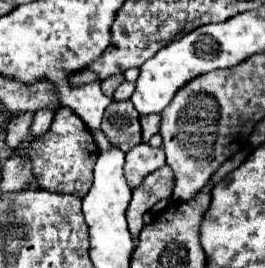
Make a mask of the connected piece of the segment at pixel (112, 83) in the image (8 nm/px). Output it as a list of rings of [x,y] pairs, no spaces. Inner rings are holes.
[[[116,74],[116,76],[110,76],[110,78],[102,80],[102,92],[104,92],[104,96],[112,98],[114,90],[122,84],[122,80],[124,80],[124,76],[122,76],[122,74]]]

